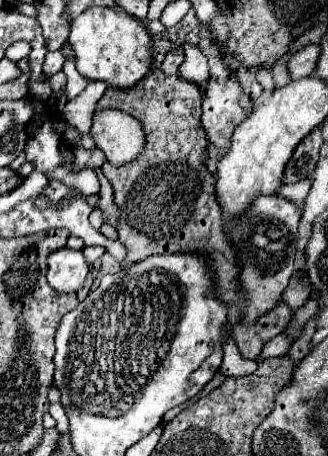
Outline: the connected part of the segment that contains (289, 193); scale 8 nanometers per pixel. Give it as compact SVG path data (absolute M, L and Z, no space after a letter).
M303 179L303 181L299 181L299 183L279 187L279 191L275 191L275 195L285 197L285 199L289 199L289 201L297 203L299 207L303 207L303 203L305 203L305 197L307 197L307 191L309 191L309 189L311 189L311 181L309 181L309 179Z

